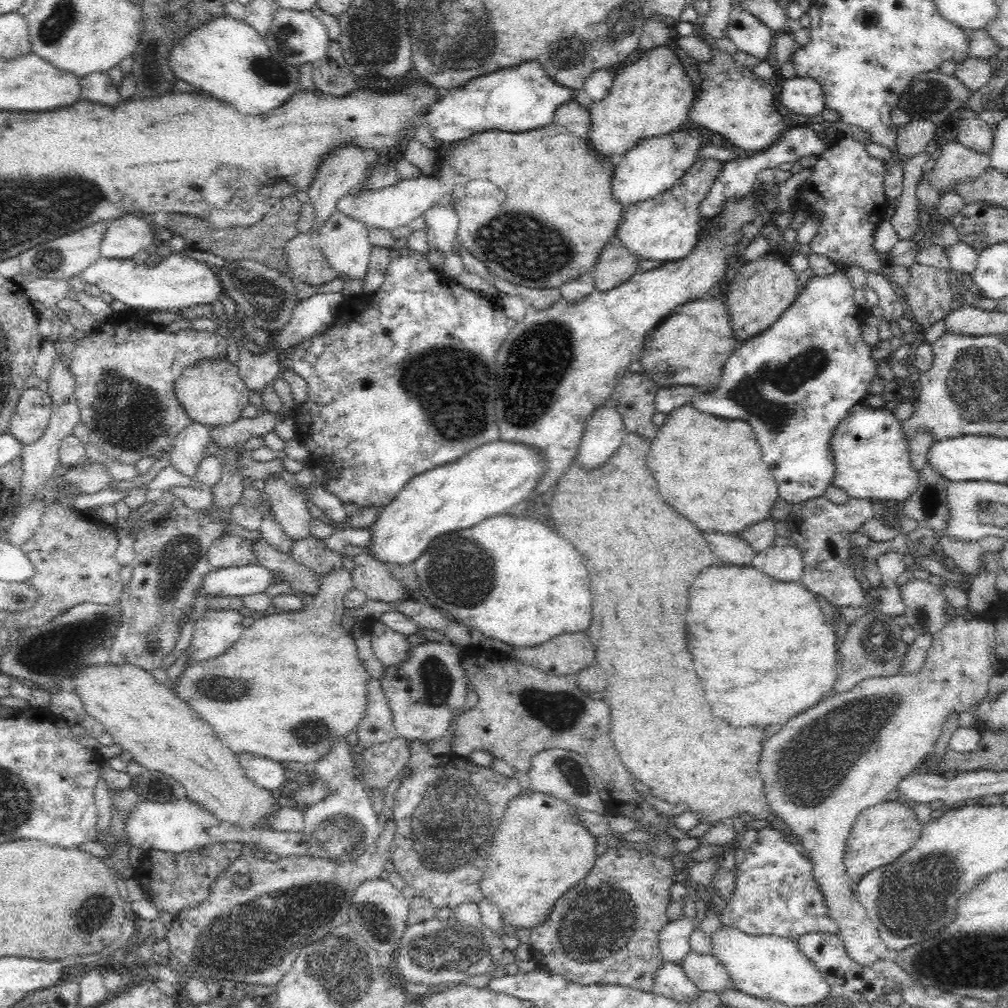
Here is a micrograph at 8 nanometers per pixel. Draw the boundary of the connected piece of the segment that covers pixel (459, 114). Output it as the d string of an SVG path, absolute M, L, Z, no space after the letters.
M534 60L474 78L464 88L448 90L438 102L428 108L424 122L428 124L428 130L432 130L430 136L444 144L440 147L445 150L446 144L454 144L486 130L526 132L542 128L552 122L557 108L562 103L572 99L583 100L581 91L566 89L565 86L554 82L546 74L541 63Z

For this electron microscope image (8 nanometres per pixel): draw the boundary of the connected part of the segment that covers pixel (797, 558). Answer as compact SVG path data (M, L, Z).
M770 546L765 552L763 574L780 582L799 582L803 576L802 553L794 546Z

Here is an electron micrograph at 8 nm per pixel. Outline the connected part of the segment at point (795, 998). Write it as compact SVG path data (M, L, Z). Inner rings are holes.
M729 926L708 931L708 934L712 937L712 952L710 952L710 955L714 955L722 961L722 964L726 967L726 972L729 974L729 982L735 984L736 990L756 998L772 999L789 1007L816 1006L828 997L830 983L822 977L814 961L800 952L795 939L776 935L746 934Z

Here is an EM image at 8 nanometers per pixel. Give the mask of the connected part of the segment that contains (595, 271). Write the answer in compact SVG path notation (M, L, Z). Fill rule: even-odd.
M620 241L616 245L610 242L602 249L591 271L595 289L613 290L639 272L638 266L638 255L630 253Z

